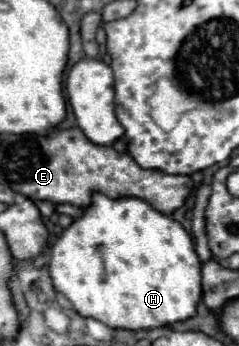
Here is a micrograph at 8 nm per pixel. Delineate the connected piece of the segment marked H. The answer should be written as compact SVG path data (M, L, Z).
M92 194L92 202L50 246L50 278L54 288L64 294L80 316L90 316L110 328L148 330L194 316L202 296L200 266L190 234L170 216L154 210L140 198L106 198Z

